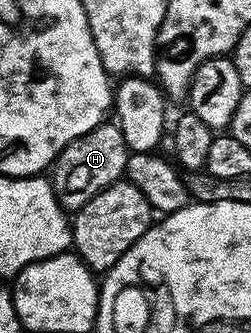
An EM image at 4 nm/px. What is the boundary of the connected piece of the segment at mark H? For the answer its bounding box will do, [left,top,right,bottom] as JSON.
[49,123,129,214]

